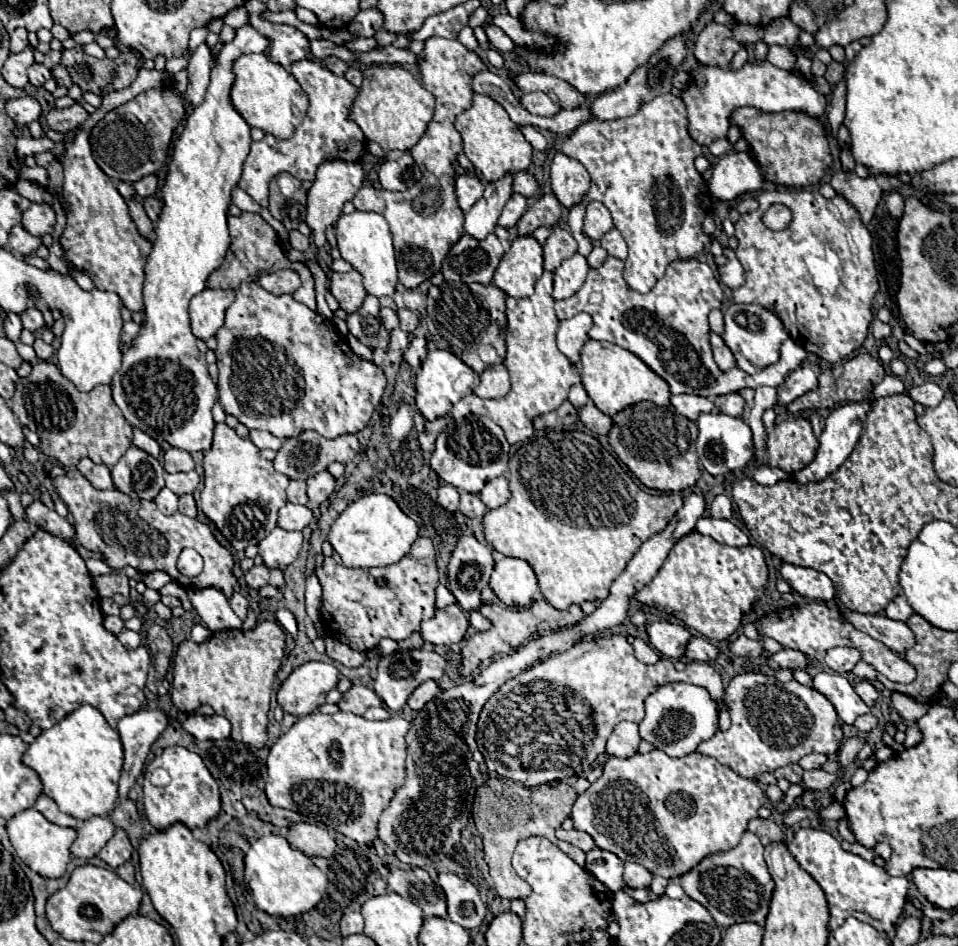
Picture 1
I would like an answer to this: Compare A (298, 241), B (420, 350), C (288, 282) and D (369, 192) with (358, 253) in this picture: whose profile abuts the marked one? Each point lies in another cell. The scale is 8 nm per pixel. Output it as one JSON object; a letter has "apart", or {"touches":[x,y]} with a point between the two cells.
{"A":"apart","B":"apart","C":"apart","D":{"touches":[390,235]}}

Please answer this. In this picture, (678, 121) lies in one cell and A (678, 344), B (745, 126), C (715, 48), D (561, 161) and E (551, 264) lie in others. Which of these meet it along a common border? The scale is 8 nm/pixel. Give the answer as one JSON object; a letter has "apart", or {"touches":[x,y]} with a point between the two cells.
{"A":{"touches":[656,280]},"B":"apart","C":"apart","D":{"touches":[586,171]},"E":{"touches":[575,240]}}

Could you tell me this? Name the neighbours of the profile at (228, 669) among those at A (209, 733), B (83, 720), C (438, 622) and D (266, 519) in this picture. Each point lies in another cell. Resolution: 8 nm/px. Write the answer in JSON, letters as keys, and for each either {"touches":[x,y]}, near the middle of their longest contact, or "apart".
{"A":{"touches":[228,721]},"B":"apart","C":"apart","D":"apart"}

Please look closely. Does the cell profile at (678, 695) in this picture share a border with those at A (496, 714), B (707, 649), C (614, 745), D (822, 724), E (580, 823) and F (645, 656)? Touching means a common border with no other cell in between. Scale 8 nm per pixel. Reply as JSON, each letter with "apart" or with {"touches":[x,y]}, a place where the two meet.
{"A":{"touches":[678,681]},"B":"apart","C":{"touches":[638,733]},"D":{"touches":[705,740]},"E":{"touches":[670,756]},"F":"apart"}

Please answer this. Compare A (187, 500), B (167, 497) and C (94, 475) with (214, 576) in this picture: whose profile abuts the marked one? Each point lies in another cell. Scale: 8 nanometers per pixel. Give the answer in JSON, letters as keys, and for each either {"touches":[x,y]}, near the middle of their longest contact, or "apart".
{"A":{"touches":[186,514]},"B":{"touches":[161,511]},"C":{"touches":[93,485]}}

